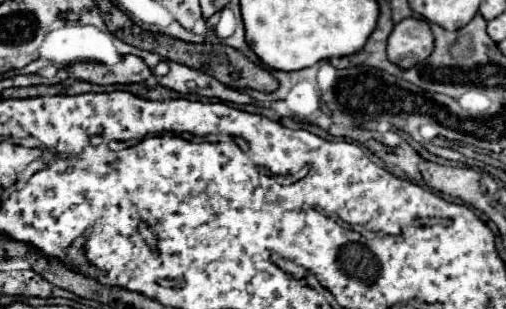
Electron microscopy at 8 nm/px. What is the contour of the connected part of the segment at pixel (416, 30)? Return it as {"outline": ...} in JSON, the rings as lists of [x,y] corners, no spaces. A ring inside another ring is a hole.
{"outline":[[[404,19],[400,21],[390,39],[388,39],[388,59],[402,67],[410,69],[422,63],[434,49],[434,35],[428,21],[424,19]]]}

